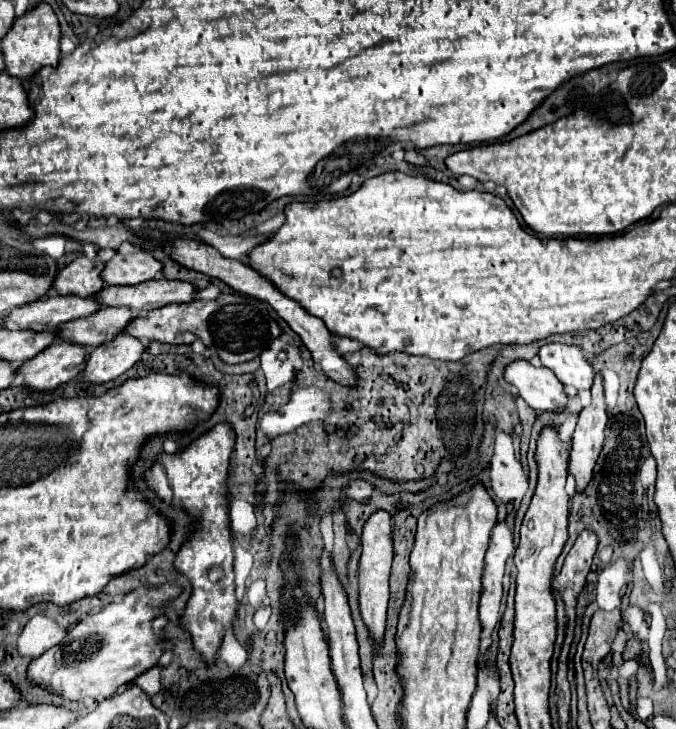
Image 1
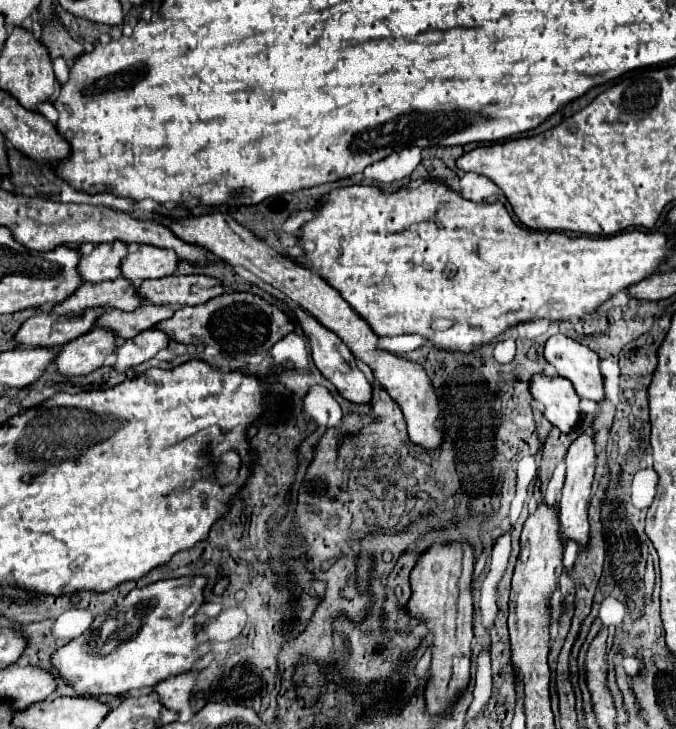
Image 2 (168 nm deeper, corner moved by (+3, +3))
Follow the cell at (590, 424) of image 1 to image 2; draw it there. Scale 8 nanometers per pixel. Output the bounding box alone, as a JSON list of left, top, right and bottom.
[560,434,596,546]

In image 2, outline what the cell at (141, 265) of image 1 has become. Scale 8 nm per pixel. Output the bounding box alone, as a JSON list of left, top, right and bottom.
[120,244,178,286]

